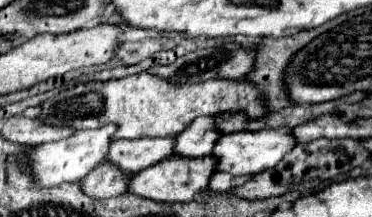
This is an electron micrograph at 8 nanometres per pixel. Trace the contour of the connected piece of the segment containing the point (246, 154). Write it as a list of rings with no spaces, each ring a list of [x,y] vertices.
[[[280,127],[280,129],[238,131],[238,133],[222,135],[210,153],[216,159],[214,171],[226,171],[232,177],[238,177],[238,175],[256,175],[274,167],[294,147],[294,137],[290,135],[290,131],[292,129],[288,127]]]

